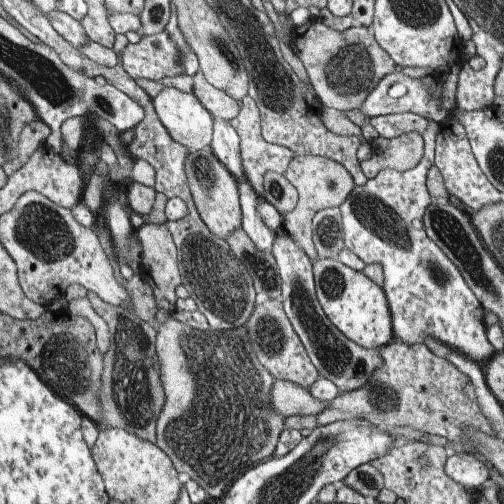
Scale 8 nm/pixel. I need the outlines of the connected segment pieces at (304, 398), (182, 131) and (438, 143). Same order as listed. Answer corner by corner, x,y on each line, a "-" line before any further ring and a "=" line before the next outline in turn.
275,379
270,388
270,408
280,416
317,416
328,406
328,403
316,400
309,389
302,388
296,383
=
174,87
164,88
152,99
152,104
160,122
178,144
182,144
191,152
210,146
214,132
213,116
193,92
187,93
=
454,115
448,116
448,120
440,124
439,131
435,136
435,159
434,165
440,170
449,197
467,211
478,211
488,204
501,202
499,190
490,184
480,165
476,162
466,130
460,124
460,120

